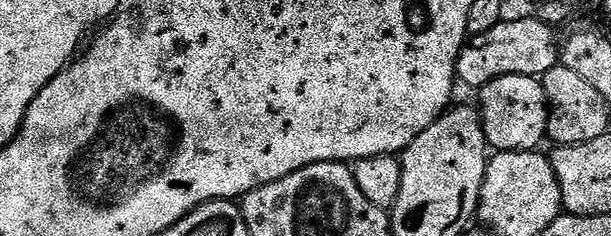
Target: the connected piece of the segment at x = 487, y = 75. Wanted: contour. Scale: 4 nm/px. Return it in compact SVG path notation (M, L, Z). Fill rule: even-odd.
M520 17L517 21L505 19L499 21L490 31L472 37L460 50L456 60L456 75L461 86L469 85L472 91L479 91L486 83L498 79L502 75L526 75L527 77L543 78L544 74L558 64L558 37L544 21L536 17Z

